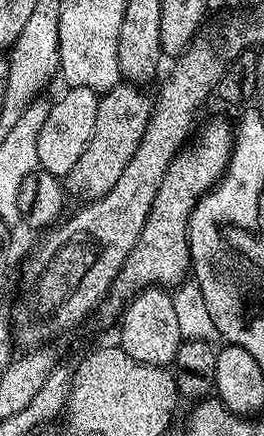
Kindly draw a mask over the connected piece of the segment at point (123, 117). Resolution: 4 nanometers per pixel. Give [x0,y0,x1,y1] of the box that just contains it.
[65,83,153,203]

